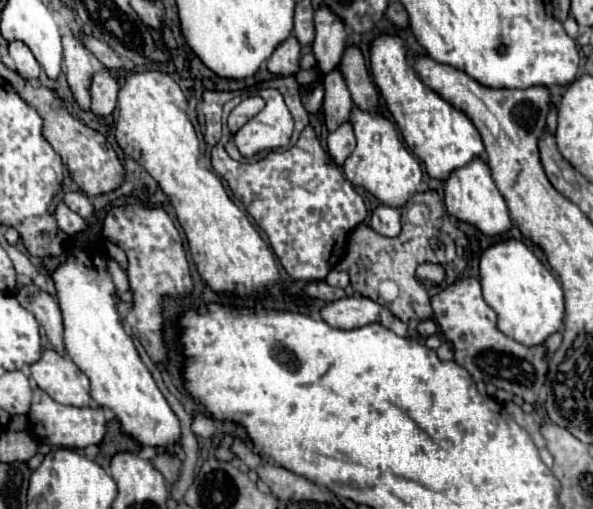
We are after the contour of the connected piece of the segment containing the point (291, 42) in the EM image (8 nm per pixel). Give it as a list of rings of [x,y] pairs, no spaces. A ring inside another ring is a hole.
[[[294,36],[286,38],[270,56],[268,70],[276,76],[292,76],[300,70],[300,44]]]

